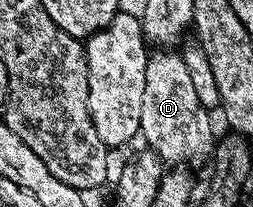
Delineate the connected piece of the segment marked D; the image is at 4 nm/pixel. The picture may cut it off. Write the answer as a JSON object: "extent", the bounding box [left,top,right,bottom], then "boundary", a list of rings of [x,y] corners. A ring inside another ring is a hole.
{"extent":[140,48,216,168],"boundary":[[[158,48],[151,51],[148,56],[148,63],[146,64],[146,91],[143,92],[142,96],[142,120],[140,121],[140,134],[142,138],[148,142],[147,146],[163,163],[170,166],[191,166],[194,168],[201,167],[205,165],[210,158],[210,155],[214,153],[214,147],[216,143],[216,134],[214,133],[214,128],[212,126],[212,120],[210,118],[211,113],[209,109],[202,107],[200,104],[200,99],[195,93],[195,87],[193,87],[193,81],[191,81],[191,75],[188,68],[182,58],[182,54],[179,51],[171,50],[168,48]],[[192,134],[200,134],[200,138],[204,138],[204,142],[208,142],[208,154],[200,154],[200,158],[184,158],[184,154],[188,154],[188,150],[192,150]]]}

